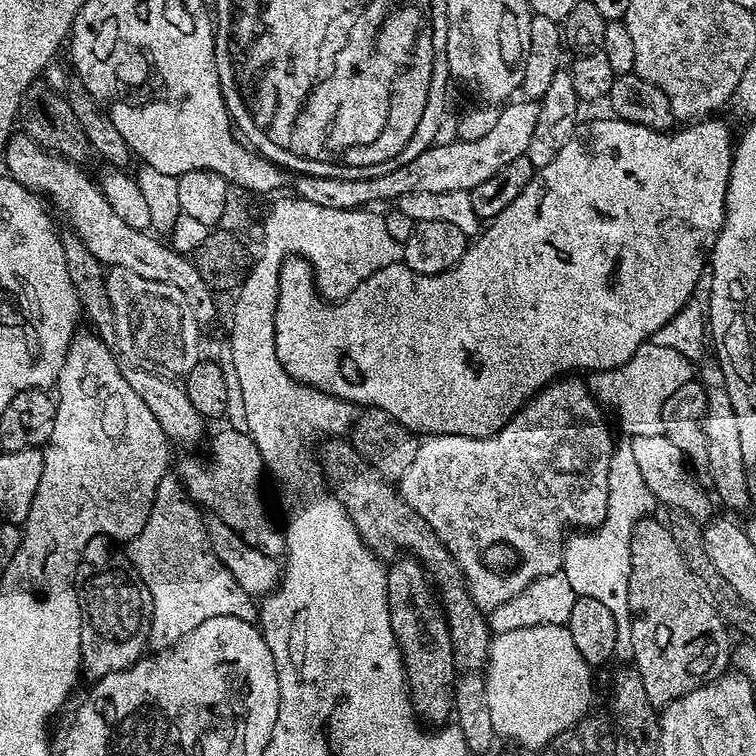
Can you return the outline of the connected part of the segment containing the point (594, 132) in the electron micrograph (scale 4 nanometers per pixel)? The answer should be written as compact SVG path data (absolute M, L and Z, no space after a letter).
M615 118L607 119L608 120L596 120L584 133L581 131L579 133L579 136L581 135L580 140L579 136L578 138L568 140L566 146L562 146L562 150L558 150L558 155L554 157L554 162L550 162L550 166L539 169L539 171L533 175L532 181L526 186L526 190L522 190L522 194L518 194L518 198L514 198L514 202L510 202L510 206L506 206L506 210L502 210L502 214L495 216L487 227L469 243L467 250L462 254L462 258L458 263L442 274L438 274L437 276L418 274L414 270L410 270L407 264L397 262L386 266L382 270L378 270L374 274L370 274L370 278L366 278L361 282L346 299L329 302L325 300L318 291L316 277L311 264L302 256L289 256L287 260L284 260L282 270L280 271L280 290L278 292L278 302L276 303L276 317L274 318L274 330L276 331L274 334L274 346L278 354L278 362L282 362L286 374L290 374L295 380L300 380L303 384L309 384L311 388L317 388L326 394L337 396L340 400L347 400L353 405L379 406L384 408L398 422L402 422L402 426L406 426L410 431L417 434L431 434L434 436L492 436L498 430L505 428L508 421L511 420L533 396L547 388L549 383L555 381L561 374L575 373L572 372L575 368L588 368L587 371L589 373L594 373L606 372L622 367L640 346L651 341L655 332L662 330L662 326L666 326L666 322L670 322L670 318L674 318L674 314L678 314L682 310L682 306L689 304L693 297L695 297L692 295L695 294L696 287L700 284L700 275L702 275L703 272L705 275L706 269L709 267L712 248L716 244L718 234L724 225L726 190L728 189L730 166L732 165L734 136L728 133L728 128L722 121L716 120L720 118L697 120L689 123L687 126L680 126L675 130L666 132L650 130L646 126L638 126L637 124L626 122L625 120L617 120Z

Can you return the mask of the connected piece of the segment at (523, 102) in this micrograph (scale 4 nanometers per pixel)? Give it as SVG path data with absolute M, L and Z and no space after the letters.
M516 98L500 108L498 123L478 142L449 139L449 144L433 143L418 158L406 162L406 166L398 166L398 170L390 170L390 174L378 174L374 178L358 178L357 180L339 180L329 176L297 175L295 195L306 202L314 202L318 206L330 206L330 210L357 210L376 206L379 200L399 201L406 194L414 194L422 190L430 190L430 194L438 194L446 190L462 190L471 192L478 182L486 182L486 178L498 174L502 166L514 162L514 158L527 156L530 146L530 134L534 134L534 125L538 122L539 103L527 98Z

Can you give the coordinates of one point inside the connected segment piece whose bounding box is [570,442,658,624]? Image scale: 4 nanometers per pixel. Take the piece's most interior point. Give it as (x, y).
(630, 499)

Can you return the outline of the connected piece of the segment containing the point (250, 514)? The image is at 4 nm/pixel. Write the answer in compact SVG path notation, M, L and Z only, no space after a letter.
M237 432L229 434L224 444L220 444L216 448L216 460L212 460L207 464L204 460L184 460L180 464L180 472L178 471L178 479L186 489L187 495L195 500L203 509L209 508L215 519L221 520L226 525L232 527L242 538L256 547L260 551L264 551L266 555L279 557L284 552L284 534L281 525L272 521L270 513L264 509L264 500L260 497L260 479L265 479L266 469L264 459L258 450L258 446L253 442L252 437L247 432Z

